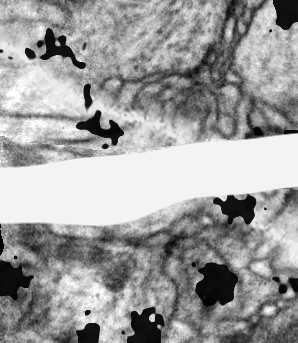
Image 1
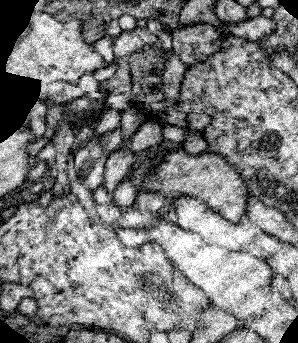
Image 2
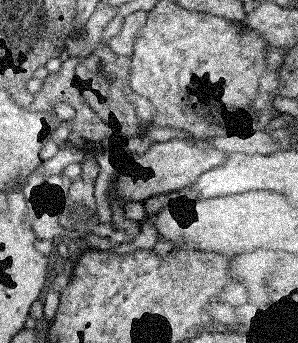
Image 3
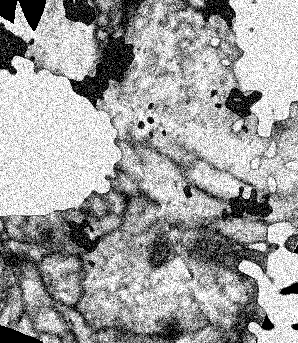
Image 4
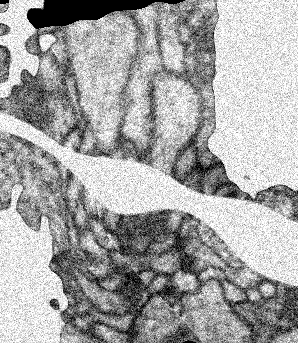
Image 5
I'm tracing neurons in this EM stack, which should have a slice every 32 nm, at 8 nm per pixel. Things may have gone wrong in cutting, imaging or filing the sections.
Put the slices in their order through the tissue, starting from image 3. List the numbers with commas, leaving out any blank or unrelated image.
3, 1, 4, 2, 5

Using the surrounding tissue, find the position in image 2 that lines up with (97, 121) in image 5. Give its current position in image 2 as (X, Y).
(187, 256)

